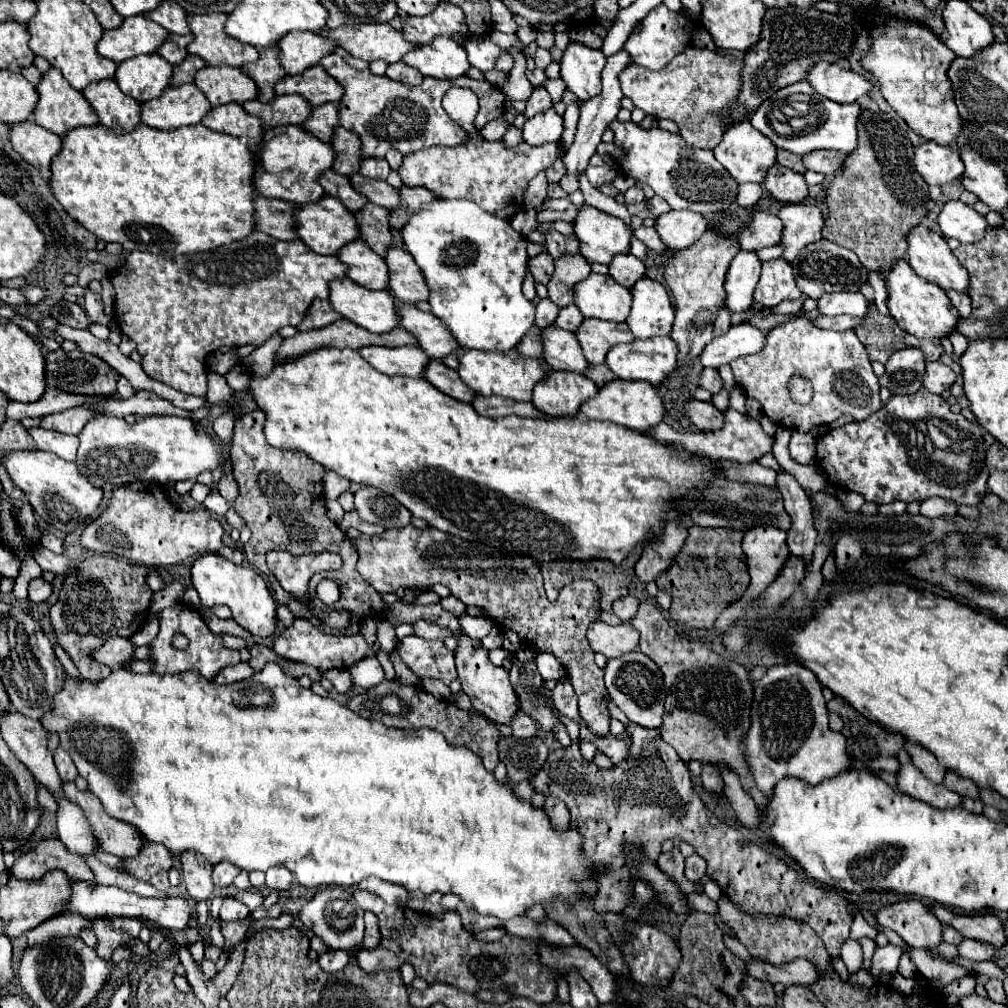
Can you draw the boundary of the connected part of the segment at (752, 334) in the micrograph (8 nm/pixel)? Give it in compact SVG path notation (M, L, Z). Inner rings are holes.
M743 321L729 329L729 333L715 337L709 345L705 345L701 353L701 363L705 367L721 367L737 357L759 353L767 343L769 331L761 331L757 325Z

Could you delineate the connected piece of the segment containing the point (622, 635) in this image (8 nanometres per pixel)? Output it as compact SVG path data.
M595 621L587 629L587 639L591 649L595 653L603 653L607 659L621 657L629 651L635 651L639 645L639 633L629 623L611 627L607 623Z

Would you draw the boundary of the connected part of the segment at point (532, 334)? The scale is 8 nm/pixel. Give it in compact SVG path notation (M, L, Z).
M533 325L525 337L521 337L521 343L517 343L517 353L525 355L525 357L533 357L533 359L543 359L543 343L539 341L541 339L541 329L537 325Z

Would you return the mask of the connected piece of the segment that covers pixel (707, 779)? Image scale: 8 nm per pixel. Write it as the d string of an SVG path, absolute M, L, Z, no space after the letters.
M707 763L707 765L703 765L703 773L701 773L701 779L703 779L703 785L705 785L705 789L709 789L709 791L713 791L713 793L723 793L723 781L721 781L721 777L719 777L719 773Z

